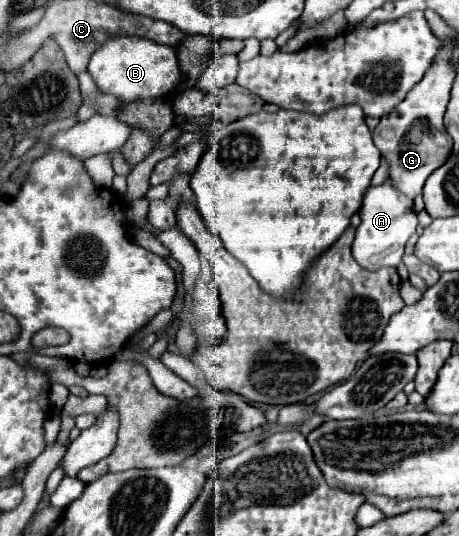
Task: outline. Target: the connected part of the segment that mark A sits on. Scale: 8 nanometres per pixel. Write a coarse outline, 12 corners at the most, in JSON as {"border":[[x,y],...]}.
{"border":[[389,181],[369,187],[353,259],[397,267],[415,233],[413,201]]}

